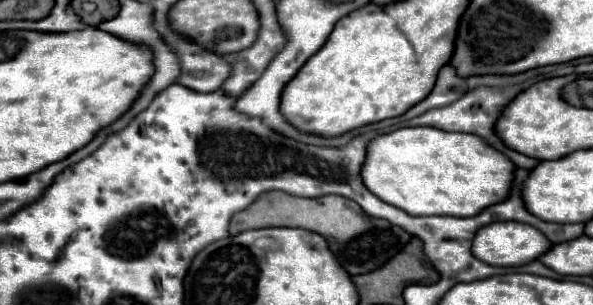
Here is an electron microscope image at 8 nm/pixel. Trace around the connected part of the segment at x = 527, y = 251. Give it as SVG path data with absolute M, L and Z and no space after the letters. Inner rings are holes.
M497 221L497 223L485 225L475 233L475 239L473 239L473 255L477 255L479 261L485 261L489 265L499 265L499 267L525 265L541 257L549 247L551 243L543 233L539 233L531 225L517 223L517 221Z

